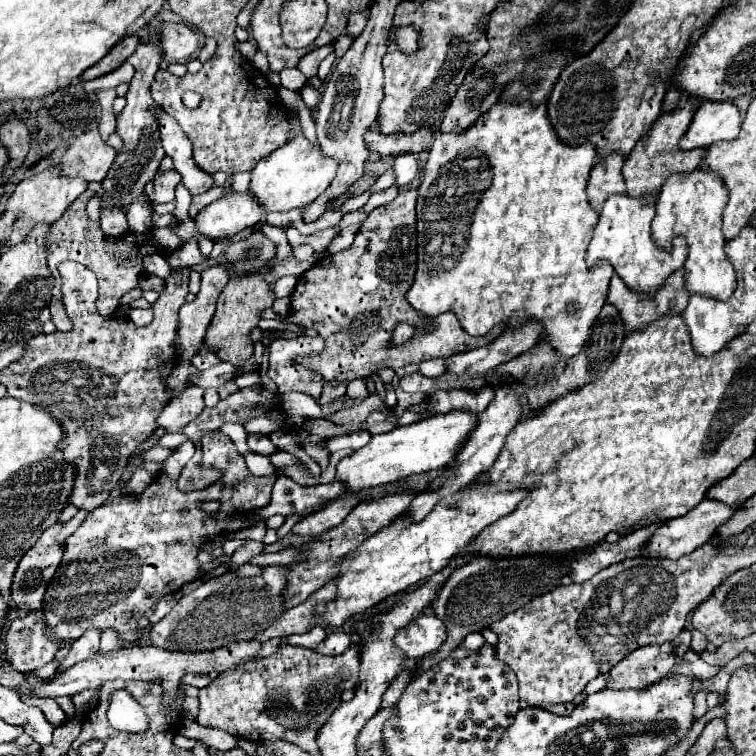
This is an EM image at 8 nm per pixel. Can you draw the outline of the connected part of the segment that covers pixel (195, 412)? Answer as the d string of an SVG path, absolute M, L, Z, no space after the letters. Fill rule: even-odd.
M189 386L169 400L169 404L159 414L157 424L167 432L179 432L187 422L195 420L203 408L203 388Z

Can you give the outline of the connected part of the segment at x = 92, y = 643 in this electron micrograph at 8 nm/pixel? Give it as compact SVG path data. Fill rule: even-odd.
M97 628L85 630L85 634L73 642L69 654L65 656L65 660L59 666L59 672L65 670L67 666L73 666L73 664L97 654L99 652L99 636L101 636L101 630L97 630Z

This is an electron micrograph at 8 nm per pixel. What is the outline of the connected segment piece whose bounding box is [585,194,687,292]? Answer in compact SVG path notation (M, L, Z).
M613 194L605 200L603 210L599 214L599 222L595 226L593 238L587 248L587 266L593 266L595 260L609 260L615 272L623 278L623 282L639 292L657 290L665 278L683 266L687 256L687 244L683 236L675 236L671 240L671 250L659 248L651 236L651 218L655 214L655 194L645 194L639 198L627 194Z

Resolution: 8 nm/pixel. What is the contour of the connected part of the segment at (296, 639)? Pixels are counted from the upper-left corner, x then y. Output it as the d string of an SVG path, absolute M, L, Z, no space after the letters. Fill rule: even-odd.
M315 626L311 632L287 636L285 644L291 644L291 646L303 646L303 648L317 648L325 638L327 638L327 632L325 632L321 626Z

